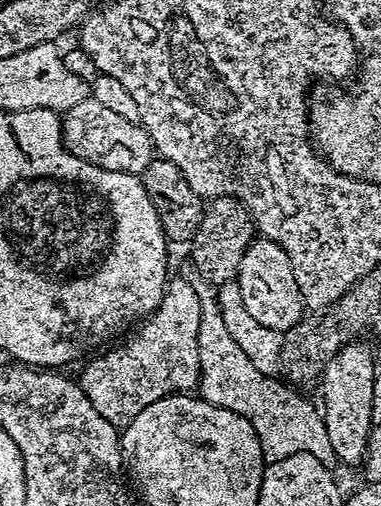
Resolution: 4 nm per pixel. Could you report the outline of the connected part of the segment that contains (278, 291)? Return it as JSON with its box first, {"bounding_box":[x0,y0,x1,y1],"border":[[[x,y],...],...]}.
{"bounding_box":[237,237,305,333],"border":[[[262,237],[252,238],[251,244],[241,257],[237,276],[239,302],[243,310],[253,317],[263,328],[280,333],[288,331],[295,323],[304,318],[305,306],[293,279],[293,267],[282,246]]]}

